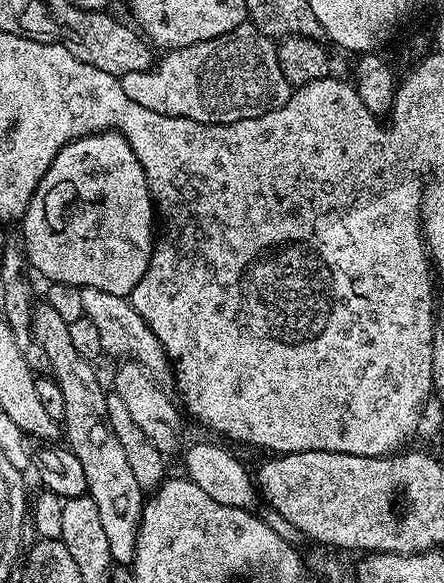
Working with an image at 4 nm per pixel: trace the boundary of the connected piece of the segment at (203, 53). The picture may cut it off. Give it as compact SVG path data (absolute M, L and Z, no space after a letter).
M250 21L221 37L213 37L197 45L177 47L168 50L164 55L167 56L160 63L158 60L149 70L125 73L121 77L129 98L137 101L137 105L145 105L145 109L153 109L153 113L185 117L189 121L202 123L232 123L249 117L261 117L285 105L293 90L291 83L285 81L285 73L281 73L281 61L277 61L276 40L261 34Z

